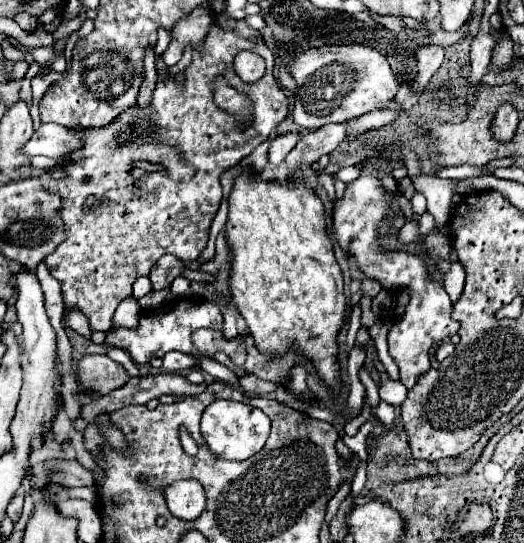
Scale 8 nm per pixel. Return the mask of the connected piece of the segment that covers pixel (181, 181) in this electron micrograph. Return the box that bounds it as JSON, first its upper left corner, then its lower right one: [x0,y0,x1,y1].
[39,23,289,333]

